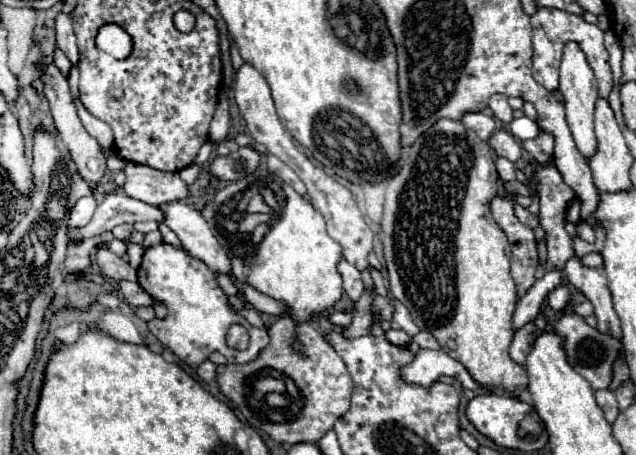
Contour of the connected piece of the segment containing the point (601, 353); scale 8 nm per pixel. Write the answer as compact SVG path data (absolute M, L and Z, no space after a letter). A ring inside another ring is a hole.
M562 314L562 316L554 322L552 330L554 330L558 336L564 338L562 348L566 350L566 358L568 358L570 366L572 366L580 376L584 376L584 378L590 382L590 386L592 386L594 390L608 388L610 378L612 378L612 362L614 362L614 358L616 358L618 352L620 352L620 342L618 342L616 338L612 338L612 336L608 336L608 334L602 334L602 332L598 332L596 328L588 326L588 324L586 324L580 316L576 316L576 314Z

